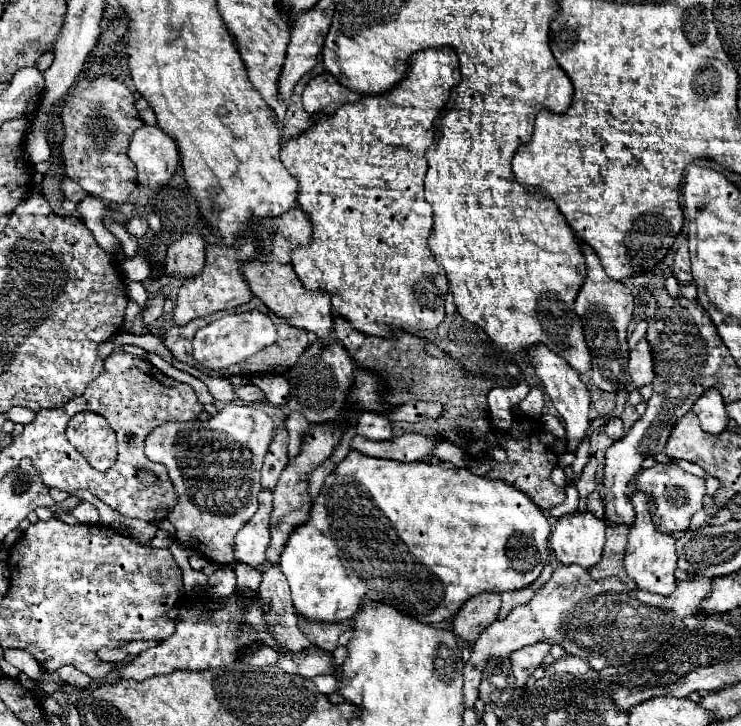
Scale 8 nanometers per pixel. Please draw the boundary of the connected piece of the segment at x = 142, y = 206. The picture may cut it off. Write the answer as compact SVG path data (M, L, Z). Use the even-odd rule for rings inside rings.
M143 124L141 128L137 128L133 132L133 138L131 138L131 144L129 144L129 152L127 156L135 162L135 168L137 168L137 184L141 186L141 194L139 194L139 200L137 200L137 214L139 216L145 216L147 222L149 222L149 228L153 232L157 232L161 228L161 222L159 218L151 212L151 204L149 204L149 198L155 190L159 190L163 184L167 184L179 164L179 148L177 144L173 144L171 136L167 136L167 132L163 132L159 126L149 126L149 124Z

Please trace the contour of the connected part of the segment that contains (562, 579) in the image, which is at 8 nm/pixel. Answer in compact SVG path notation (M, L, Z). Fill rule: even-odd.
M559 564L549 582L543 584L527 604L513 608L505 620L495 620L473 644L471 660L463 668L465 708L471 708L477 700L481 670L489 656L503 658L529 644L549 642L583 658L593 670L627 664L657 650L681 630L685 618L703 616L701 606L711 596L711 584L713 578L691 576L689 580L677 582L671 596L659 596L645 590L631 592L617 576L593 580L589 572L577 564Z

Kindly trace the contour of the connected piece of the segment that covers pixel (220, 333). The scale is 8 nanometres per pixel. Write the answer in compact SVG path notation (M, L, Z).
M259 310L243 312L243 314L231 314L223 316L205 328L197 330L193 338L193 357L203 368L209 370L225 370L233 364L239 364L247 360L249 356L261 352L263 348L275 344L277 340L277 328L271 322L271 318Z

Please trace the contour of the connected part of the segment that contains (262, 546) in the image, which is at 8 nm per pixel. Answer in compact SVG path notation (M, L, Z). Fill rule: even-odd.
M263 488L259 492L259 510L235 536L235 558L253 568L265 562L265 550L271 540L271 512L273 492Z

